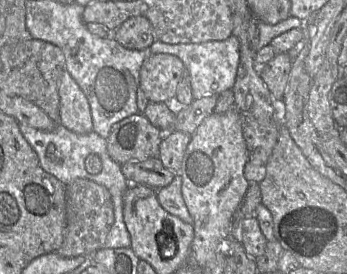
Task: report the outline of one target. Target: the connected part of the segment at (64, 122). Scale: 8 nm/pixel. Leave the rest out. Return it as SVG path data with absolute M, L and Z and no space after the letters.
M66 69L58 85L58 94L58 122L68 130L78 134L91 132L93 123L88 100Z

